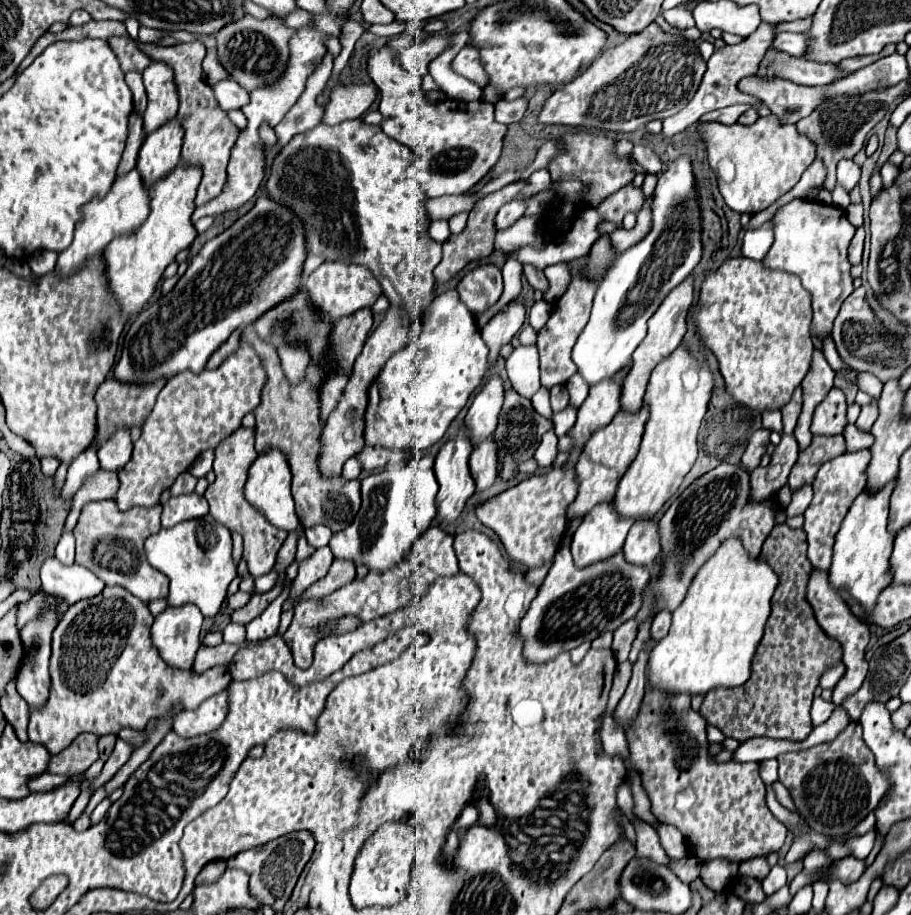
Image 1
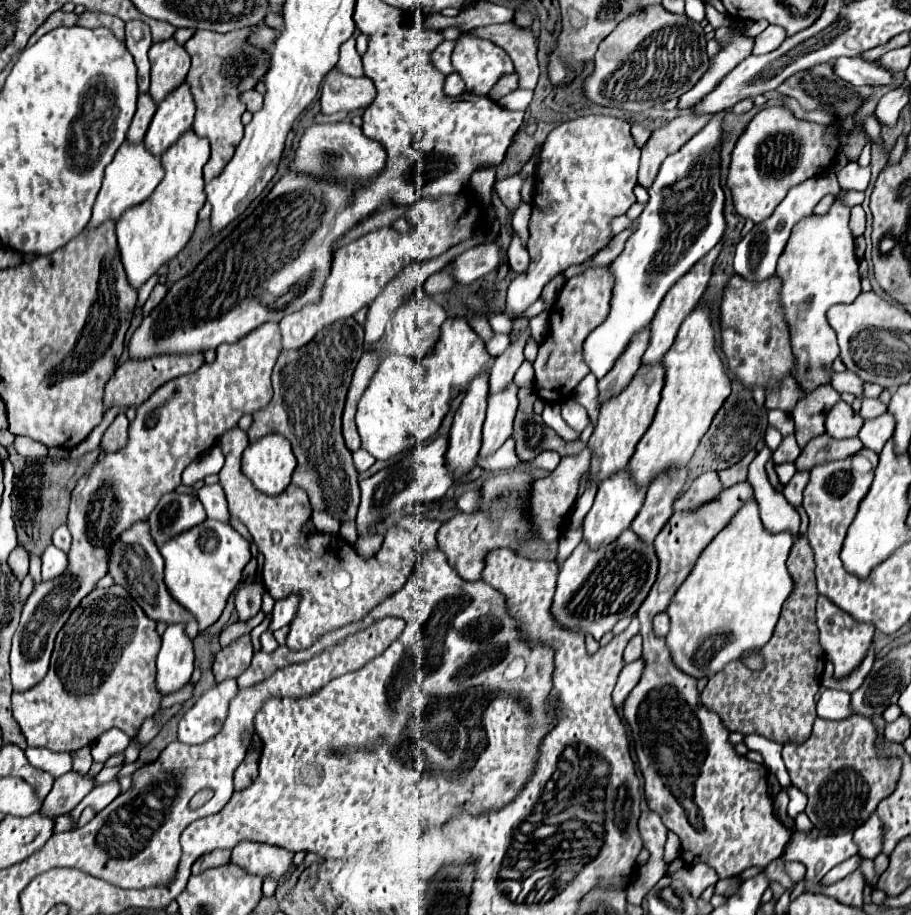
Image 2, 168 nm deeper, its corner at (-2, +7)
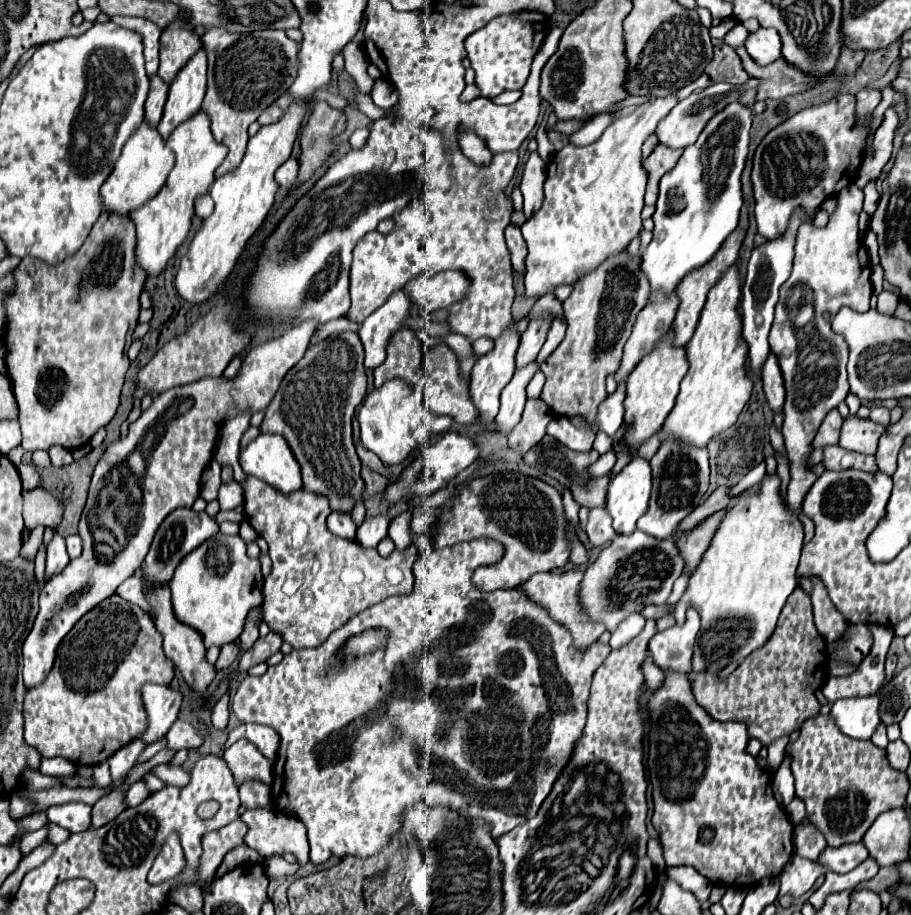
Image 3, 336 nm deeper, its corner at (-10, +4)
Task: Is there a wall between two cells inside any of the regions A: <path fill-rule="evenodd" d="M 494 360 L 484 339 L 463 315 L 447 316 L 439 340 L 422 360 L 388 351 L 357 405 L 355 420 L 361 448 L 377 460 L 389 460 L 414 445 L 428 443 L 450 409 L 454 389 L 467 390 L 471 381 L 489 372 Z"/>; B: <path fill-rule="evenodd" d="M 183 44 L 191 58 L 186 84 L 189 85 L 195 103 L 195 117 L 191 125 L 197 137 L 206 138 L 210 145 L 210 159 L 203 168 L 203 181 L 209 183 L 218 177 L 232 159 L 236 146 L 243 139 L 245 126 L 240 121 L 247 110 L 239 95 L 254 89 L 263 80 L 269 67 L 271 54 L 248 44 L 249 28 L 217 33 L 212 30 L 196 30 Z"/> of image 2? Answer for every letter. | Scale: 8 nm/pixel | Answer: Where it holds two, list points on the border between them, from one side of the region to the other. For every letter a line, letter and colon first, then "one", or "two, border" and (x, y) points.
A: one
B: one

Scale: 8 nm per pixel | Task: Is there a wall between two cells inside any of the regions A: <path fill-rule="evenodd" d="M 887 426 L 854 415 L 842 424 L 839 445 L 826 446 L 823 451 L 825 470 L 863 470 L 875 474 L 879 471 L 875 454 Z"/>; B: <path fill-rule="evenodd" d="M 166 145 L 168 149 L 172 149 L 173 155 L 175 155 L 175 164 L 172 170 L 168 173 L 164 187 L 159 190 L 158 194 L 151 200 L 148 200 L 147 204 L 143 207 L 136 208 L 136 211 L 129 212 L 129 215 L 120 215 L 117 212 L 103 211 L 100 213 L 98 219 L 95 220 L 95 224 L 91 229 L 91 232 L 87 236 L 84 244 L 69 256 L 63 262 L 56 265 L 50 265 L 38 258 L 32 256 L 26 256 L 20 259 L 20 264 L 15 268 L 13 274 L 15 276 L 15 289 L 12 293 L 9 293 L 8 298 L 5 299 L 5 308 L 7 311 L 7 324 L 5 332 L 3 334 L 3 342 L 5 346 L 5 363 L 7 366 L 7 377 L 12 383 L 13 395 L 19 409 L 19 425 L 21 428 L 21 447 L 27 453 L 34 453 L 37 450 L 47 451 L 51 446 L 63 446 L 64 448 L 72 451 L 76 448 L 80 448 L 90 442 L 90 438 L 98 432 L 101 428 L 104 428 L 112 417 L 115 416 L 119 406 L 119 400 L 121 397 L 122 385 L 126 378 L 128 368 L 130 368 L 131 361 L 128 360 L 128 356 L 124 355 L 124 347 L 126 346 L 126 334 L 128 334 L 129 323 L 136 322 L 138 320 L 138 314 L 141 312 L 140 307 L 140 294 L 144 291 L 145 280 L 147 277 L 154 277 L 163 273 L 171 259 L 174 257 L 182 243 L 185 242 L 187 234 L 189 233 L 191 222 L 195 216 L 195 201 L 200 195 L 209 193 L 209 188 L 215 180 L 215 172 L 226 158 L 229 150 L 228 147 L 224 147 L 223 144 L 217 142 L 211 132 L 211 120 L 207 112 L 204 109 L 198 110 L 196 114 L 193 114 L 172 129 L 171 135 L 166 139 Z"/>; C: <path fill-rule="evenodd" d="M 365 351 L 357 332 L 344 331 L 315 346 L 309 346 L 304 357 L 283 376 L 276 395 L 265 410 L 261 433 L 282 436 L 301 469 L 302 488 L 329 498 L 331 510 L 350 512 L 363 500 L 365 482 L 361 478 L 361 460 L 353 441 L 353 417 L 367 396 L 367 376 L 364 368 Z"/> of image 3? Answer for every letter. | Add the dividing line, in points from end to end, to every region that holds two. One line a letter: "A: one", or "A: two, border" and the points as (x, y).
A: two, border (839, 446), (850, 451), (874, 455)
B: two, border (129, 215), (136, 233), (135, 259), (147, 276)
C: one

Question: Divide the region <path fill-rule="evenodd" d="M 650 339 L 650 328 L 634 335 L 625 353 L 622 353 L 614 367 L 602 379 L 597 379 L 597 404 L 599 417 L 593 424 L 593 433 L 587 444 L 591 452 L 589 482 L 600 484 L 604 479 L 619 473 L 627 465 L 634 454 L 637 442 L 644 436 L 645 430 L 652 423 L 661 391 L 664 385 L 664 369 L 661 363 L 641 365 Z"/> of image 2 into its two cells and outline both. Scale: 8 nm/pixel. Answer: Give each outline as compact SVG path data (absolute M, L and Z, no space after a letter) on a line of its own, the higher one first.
M650 328L634 335L625 353L622 353L614 367L602 379L597 379L597 404L601 406L609 399L617 397L629 385L641 367L641 360L650 339Z
M661 363L641 365L632 381L620 395L599 406L599 417L593 424L594 432L586 443L587 449L591 452L589 473L586 476L589 482L600 484L604 479L627 468L637 442L652 423L663 385L664 369Z

